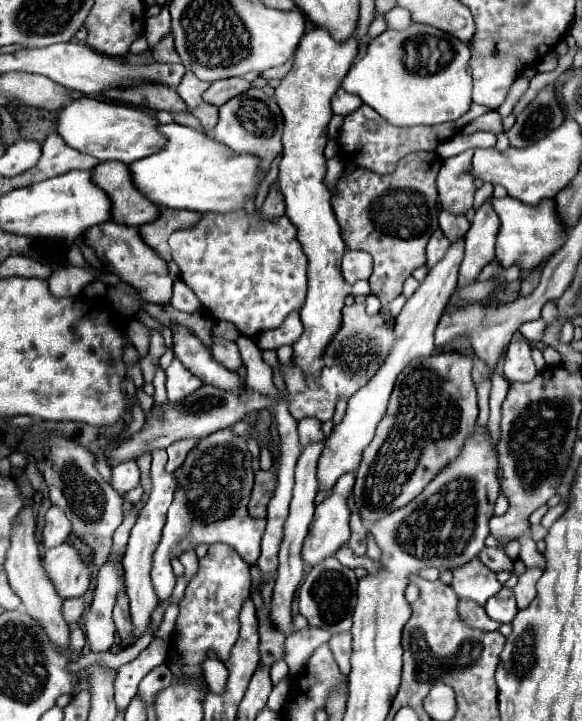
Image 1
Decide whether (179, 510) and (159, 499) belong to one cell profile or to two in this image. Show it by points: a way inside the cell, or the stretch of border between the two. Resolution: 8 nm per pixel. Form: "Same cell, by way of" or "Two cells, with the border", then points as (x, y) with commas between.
Two cells, with the border (154, 586), (150, 575), (151, 566), (153, 565), (155, 550), (158, 548), (163, 535), (168, 509), (172, 504), (177, 487), (174, 474)

